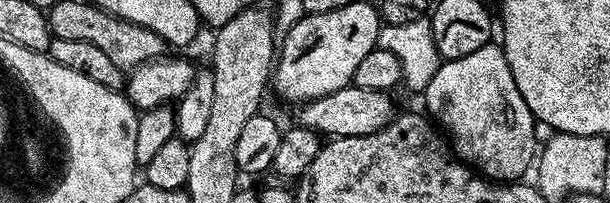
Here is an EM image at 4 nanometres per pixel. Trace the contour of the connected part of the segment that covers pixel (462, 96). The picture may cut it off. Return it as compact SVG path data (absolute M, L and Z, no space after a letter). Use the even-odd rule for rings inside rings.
M489 43L486 47L478 47L478 51L471 55L462 55L462 59L441 63L434 79L430 79L430 83L422 91L422 97L428 104L427 112L431 120L446 134L455 156L477 173L496 183L516 183L523 178L520 176L528 168L528 172L533 168L534 158L538 153L537 120L530 107L526 107L526 99L522 99L518 83L514 83L514 75L499 44Z

